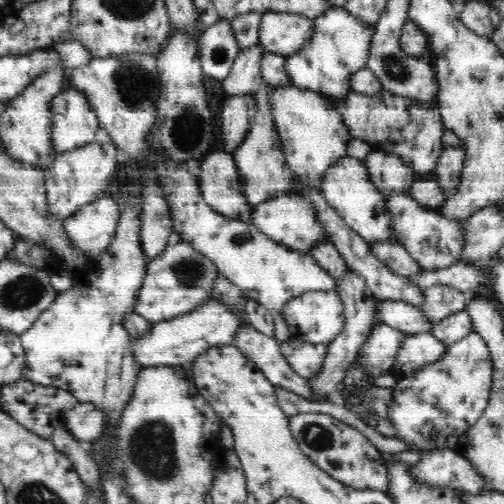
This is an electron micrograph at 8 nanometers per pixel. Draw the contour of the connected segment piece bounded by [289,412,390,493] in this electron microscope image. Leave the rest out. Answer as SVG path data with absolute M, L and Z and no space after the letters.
M302 412L289 417L289 427L302 454L332 478L356 490L388 492L390 465L386 465L386 455L357 429L329 414L313 412Z

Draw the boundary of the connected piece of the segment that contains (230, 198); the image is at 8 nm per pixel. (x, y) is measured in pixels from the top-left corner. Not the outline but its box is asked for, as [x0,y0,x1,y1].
[198,152,253,224]

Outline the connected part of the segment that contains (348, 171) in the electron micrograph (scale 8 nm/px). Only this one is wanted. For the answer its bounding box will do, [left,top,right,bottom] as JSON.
[320,156,393,243]

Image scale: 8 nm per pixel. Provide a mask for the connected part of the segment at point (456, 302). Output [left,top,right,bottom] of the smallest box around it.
[420,286,468,323]

